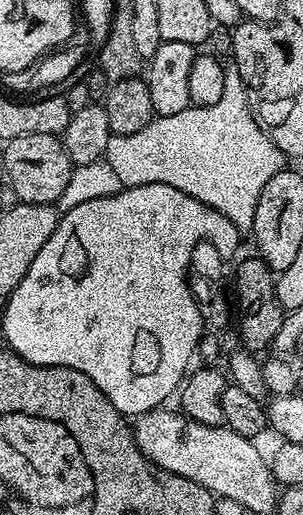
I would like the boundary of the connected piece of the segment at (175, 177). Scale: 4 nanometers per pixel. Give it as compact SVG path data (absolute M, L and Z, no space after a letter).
M232 62L225 64L223 98L219 98L219 102L202 108L190 106L179 114L170 116L154 115L153 119L147 122L147 126L143 126L143 130L138 130L135 134L110 135L103 159L111 166L111 170L115 170L122 186L175 186L175 190L183 190L183 194L214 208L220 216L231 218L231 222L235 222L242 234L252 229L255 206L259 202L259 194L263 194L263 186L267 186L267 182L275 174L284 171L287 163L285 153L271 142L269 135L253 117L245 84L241 80L237 65Z

